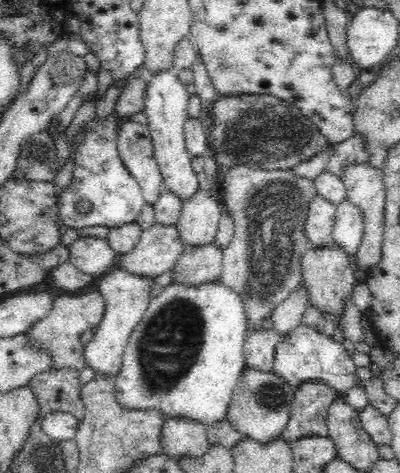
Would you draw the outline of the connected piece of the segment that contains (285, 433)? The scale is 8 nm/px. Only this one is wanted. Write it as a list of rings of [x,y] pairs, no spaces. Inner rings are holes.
[[[307,379],[305,383],[298,385],[293,401],[291,401],[289,421],[287,421],[285,429],[281,431],[283,439],[291,442],[301,439],[301,437],[307,437],[307,435],[320,435],[321,437],[328,435],[327,409],[335,401],[337,395],[338,393],[332,387],[317,379]]]

